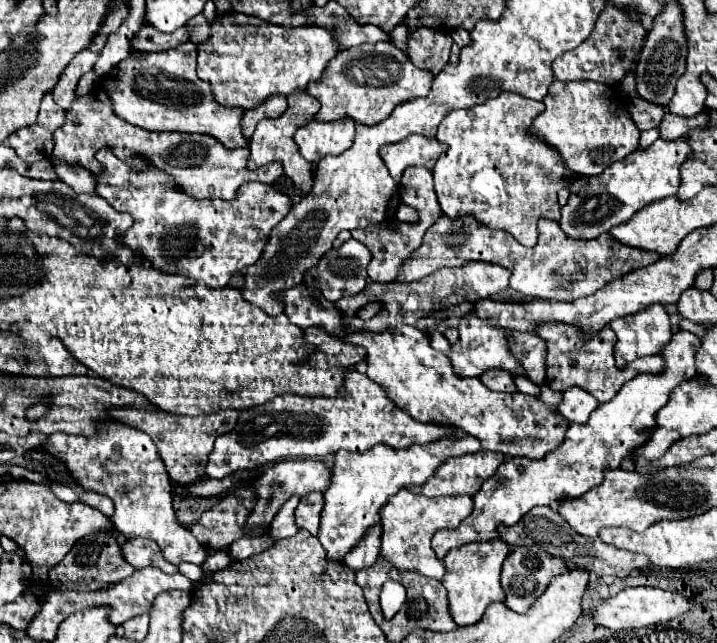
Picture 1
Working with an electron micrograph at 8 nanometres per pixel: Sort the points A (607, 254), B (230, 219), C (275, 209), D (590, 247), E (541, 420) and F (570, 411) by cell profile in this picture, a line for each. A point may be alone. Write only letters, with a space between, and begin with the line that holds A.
A D
B C
E
F

